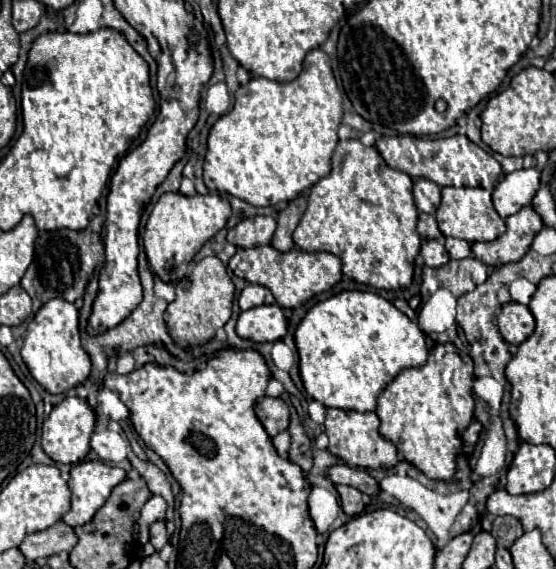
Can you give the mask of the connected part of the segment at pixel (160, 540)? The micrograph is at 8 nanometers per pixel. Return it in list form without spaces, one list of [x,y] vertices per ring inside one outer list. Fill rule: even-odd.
[[[155,521],[155,523],[151,523],[151,527],[149,527],[149,533],[151,533],[151,543],[153,543],[155,551],[161,551],[161,549],[163,549],[163,545],[167,543],[165,521]]]

